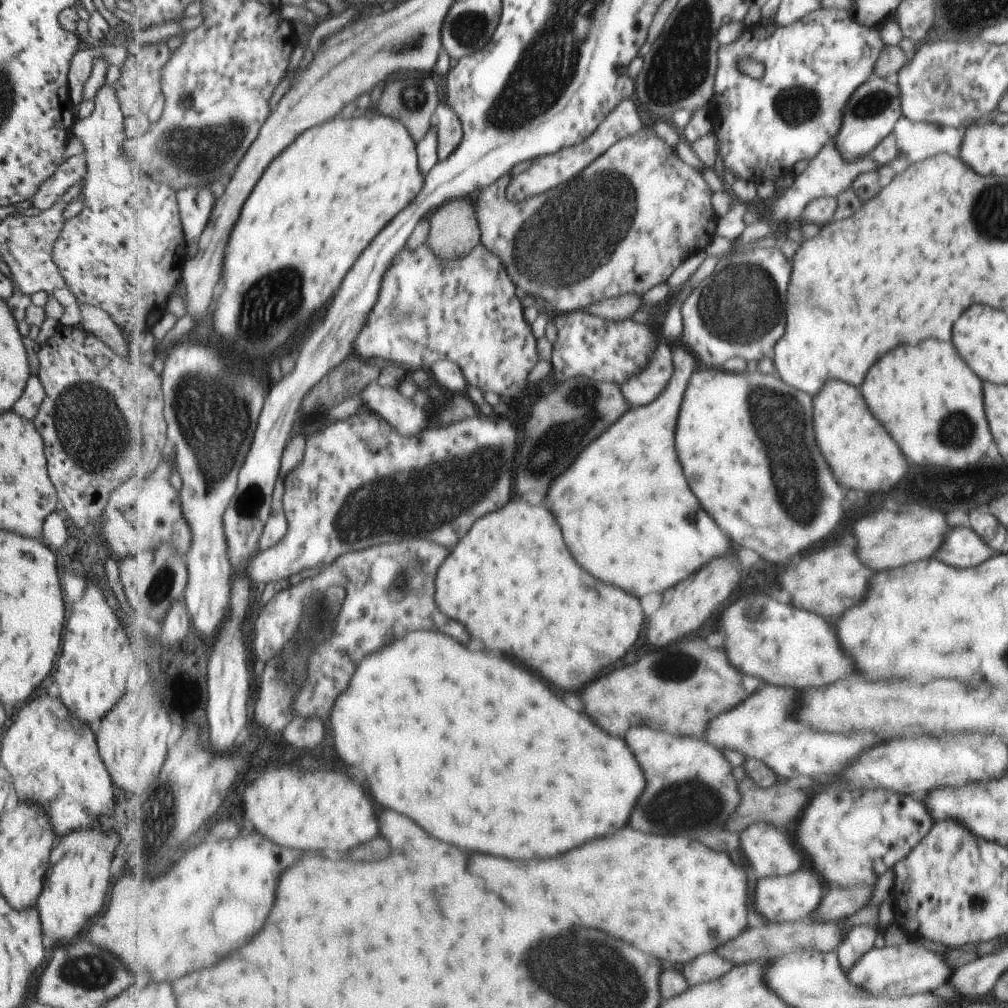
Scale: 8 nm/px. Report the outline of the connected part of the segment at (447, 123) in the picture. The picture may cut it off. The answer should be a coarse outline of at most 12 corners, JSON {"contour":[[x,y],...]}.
{"contour":[[447,102],[435,114],[438,155],[447,160],[461,144],[464,126]]}

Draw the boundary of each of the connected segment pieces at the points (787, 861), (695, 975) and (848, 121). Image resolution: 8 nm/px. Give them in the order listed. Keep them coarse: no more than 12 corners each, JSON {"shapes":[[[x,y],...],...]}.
{"shapes":[[[753,823],[739,848],[758,879],[799,868],[799,850],[777,827]],[[716,952],[682,966],[689,986],[717,980],[735,965]],[[875,73],[845,103],[833,139],[864,158],[899,118],[895,82]]]}

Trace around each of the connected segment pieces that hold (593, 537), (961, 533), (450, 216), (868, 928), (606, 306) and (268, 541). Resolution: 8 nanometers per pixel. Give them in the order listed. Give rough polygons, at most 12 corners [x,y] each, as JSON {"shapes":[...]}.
{"shapes":[[[675,372],[553,488],[581,568],[641,598],[735,550],[691,492]],[[965,526],[947,529],[931,557],[956,569],[993,555]],[[474,199],[444,204],[430,216],[427,244],[462,259],[482,242]],[[852,925],[836,946],[848,971],[875,944],[873,925]],[[642,294],[609,297],[585,310],[612,321],[631,319]],[[276,483],[272,514],[259,551],[269,550],[288,534],[286,484]]]}

